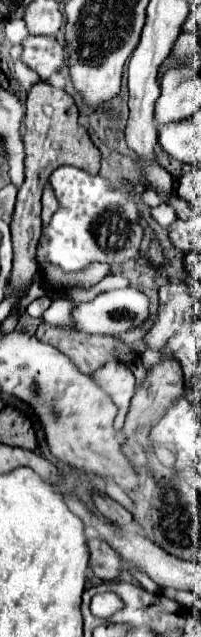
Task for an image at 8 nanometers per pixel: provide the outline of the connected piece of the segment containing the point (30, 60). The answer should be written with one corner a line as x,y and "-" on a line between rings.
27,36
23,40
21,60
39,74
41,80
47,80
53,72
61,70
65,60
63,46
51,36

